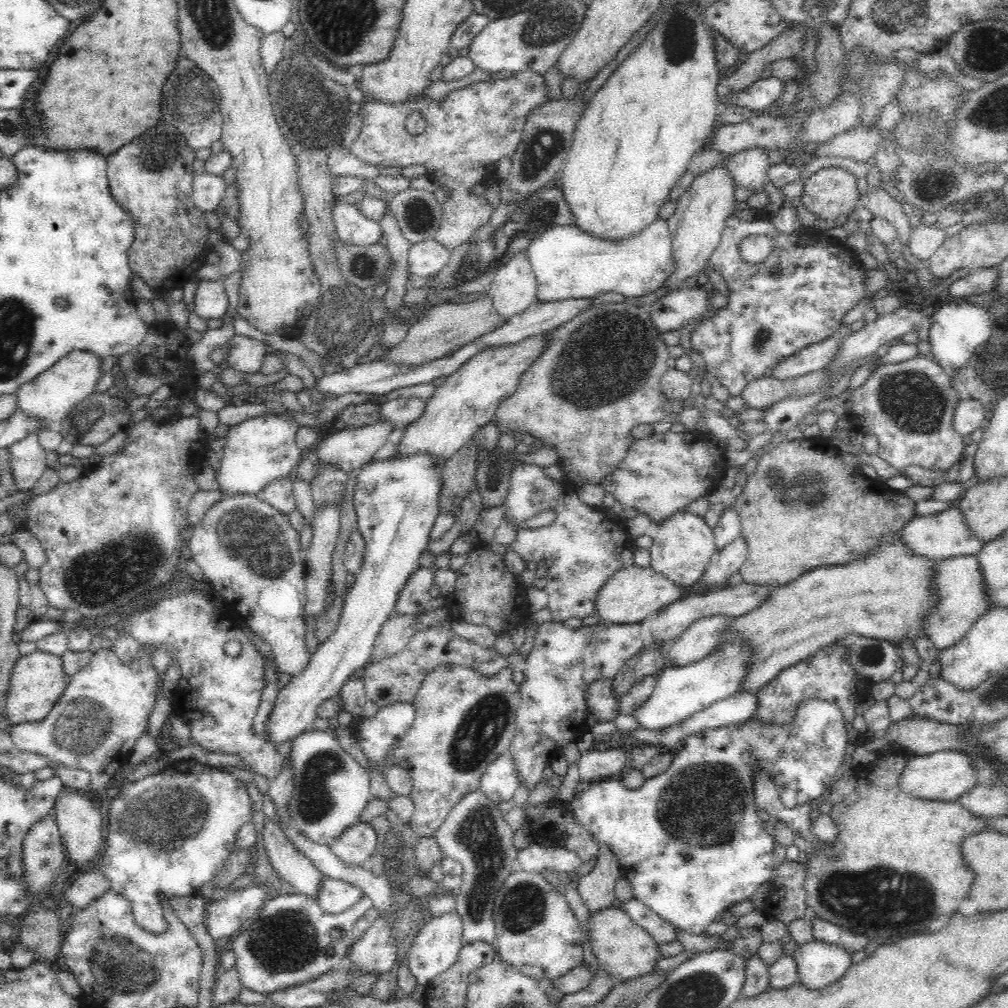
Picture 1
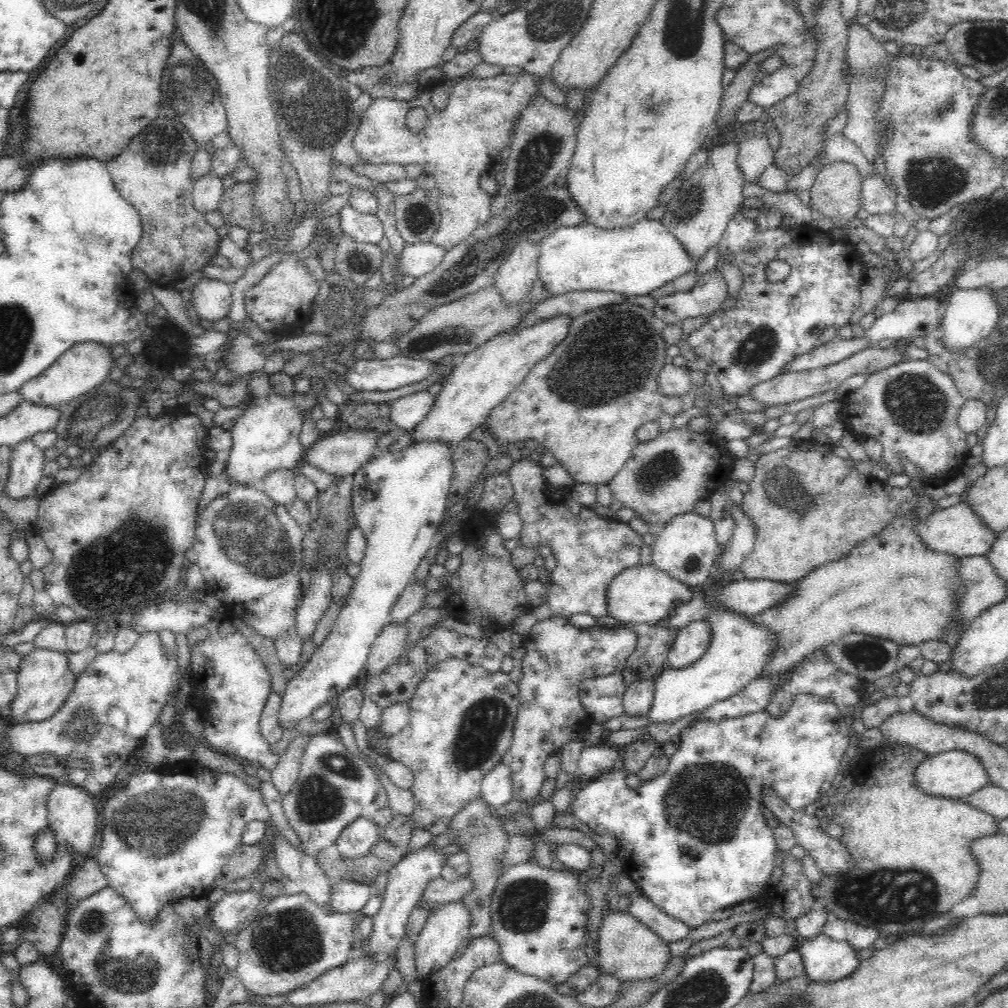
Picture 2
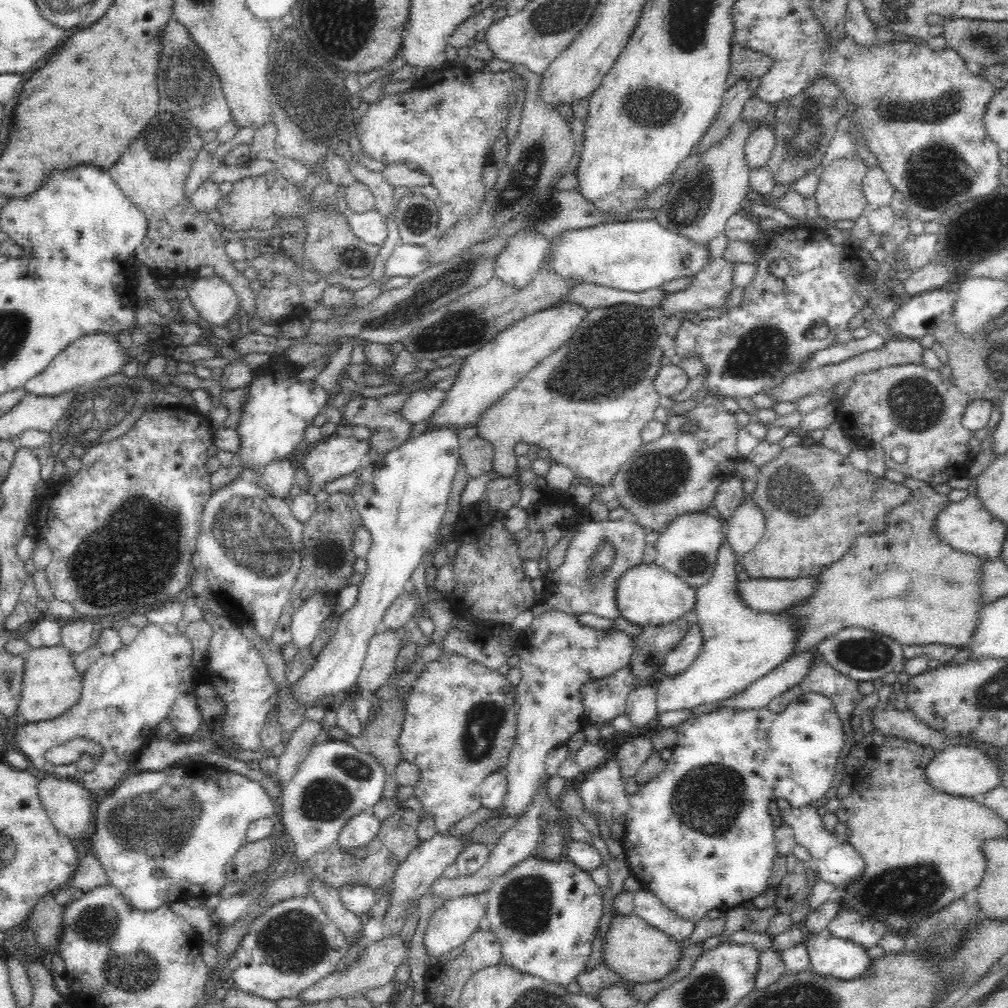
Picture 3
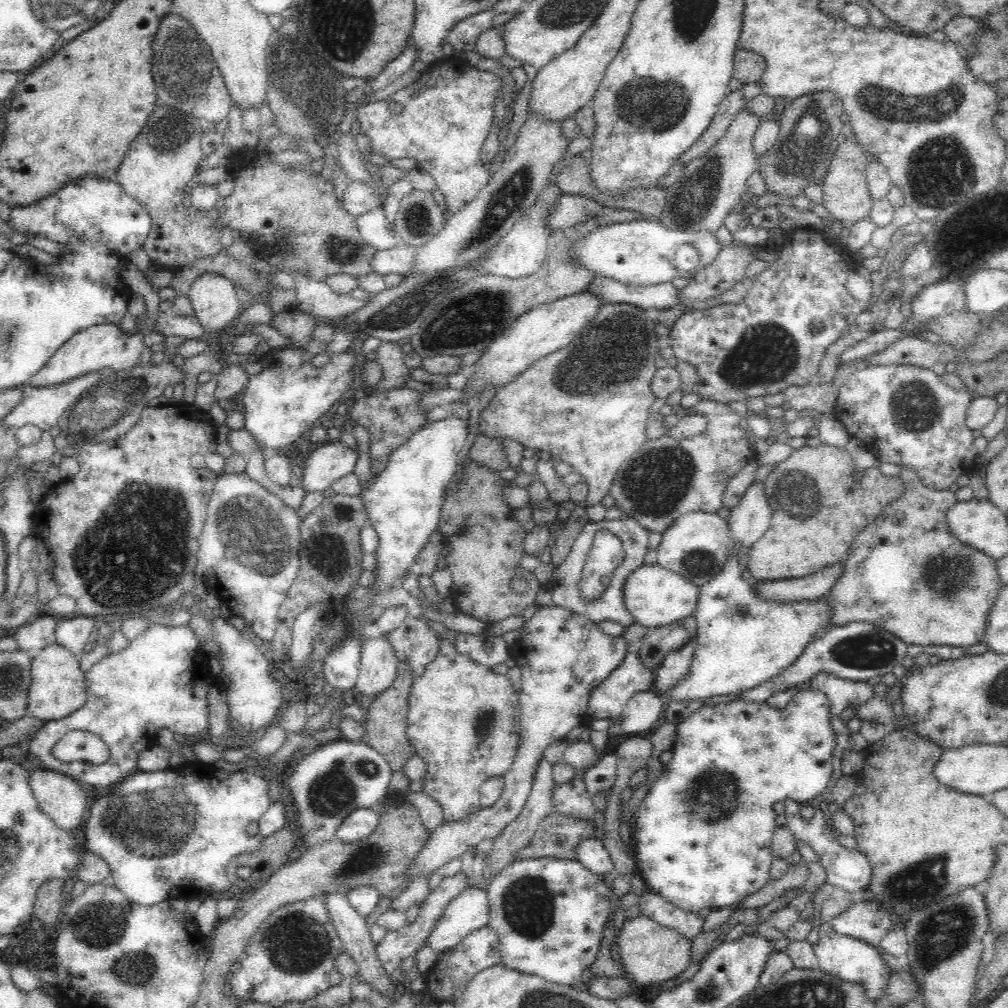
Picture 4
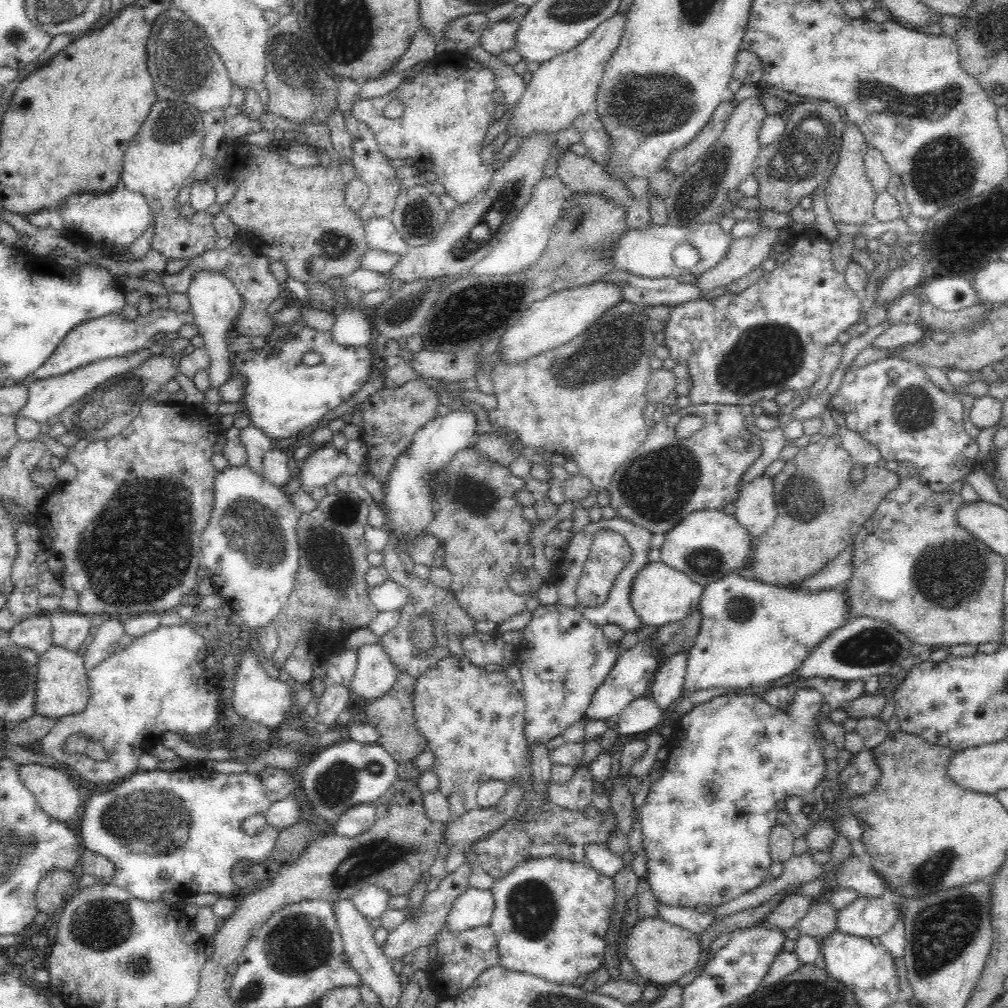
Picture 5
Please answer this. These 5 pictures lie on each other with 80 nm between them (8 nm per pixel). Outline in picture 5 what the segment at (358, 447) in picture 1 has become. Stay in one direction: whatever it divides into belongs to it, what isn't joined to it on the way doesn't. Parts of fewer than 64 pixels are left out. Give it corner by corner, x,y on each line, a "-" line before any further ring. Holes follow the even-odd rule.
330,444
312,451
300,463
300,486
310,494
314,488
325,487
346,472
348,453

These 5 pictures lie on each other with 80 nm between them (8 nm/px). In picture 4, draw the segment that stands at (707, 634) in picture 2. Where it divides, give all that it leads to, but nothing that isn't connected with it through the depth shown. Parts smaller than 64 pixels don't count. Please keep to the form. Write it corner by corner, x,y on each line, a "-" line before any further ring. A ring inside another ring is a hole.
692,638
687,644
684,644
679,650
669,653
665,659
659,664
654,673
654,683
652,690
658,695
666,690
670,690
670,686
677,684
691,667
694,657
696,642

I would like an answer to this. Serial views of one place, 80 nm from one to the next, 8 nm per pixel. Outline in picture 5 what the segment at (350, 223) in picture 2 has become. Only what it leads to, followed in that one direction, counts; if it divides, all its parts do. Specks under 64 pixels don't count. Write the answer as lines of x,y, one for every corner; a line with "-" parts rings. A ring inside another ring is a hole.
372,216
363,222
365,236
370,249
407,254
411,248
400,237
393,226
391,216

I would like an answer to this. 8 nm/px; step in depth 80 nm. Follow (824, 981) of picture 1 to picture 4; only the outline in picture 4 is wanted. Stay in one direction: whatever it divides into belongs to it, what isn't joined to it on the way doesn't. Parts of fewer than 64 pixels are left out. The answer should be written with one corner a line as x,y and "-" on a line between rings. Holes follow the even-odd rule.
828,922
816,926
816,934
812,938
812,949
814,949
814,955
818,959
818,969
848,982
859,982
865,986
865,990
868,992
867,996
872,1000
876,1000
884,994
890,969
876,951
875,946
836,933

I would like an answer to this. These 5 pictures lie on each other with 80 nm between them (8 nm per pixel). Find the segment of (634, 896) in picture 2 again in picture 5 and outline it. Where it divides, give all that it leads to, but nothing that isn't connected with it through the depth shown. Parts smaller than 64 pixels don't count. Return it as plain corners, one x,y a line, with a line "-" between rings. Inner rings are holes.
659,902
655,916
698,935
713,923
712,911
713,908
700,914
694,907
672,906
665,902

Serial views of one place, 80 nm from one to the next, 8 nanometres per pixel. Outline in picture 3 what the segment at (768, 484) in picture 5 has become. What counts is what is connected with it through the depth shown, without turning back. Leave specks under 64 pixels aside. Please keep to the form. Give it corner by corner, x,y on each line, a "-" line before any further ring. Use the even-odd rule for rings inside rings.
748,496
727,519
727,524
725,538
734,551
735,560
749,553
760,540
761,534
764,534
764,515

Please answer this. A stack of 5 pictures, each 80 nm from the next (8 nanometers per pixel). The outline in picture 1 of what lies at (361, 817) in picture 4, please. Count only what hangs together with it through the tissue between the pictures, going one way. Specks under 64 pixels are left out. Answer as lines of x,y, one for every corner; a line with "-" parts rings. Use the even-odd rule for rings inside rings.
366,822
348,827
333,844
332,853
352,867
367,866
376,846
376,830

